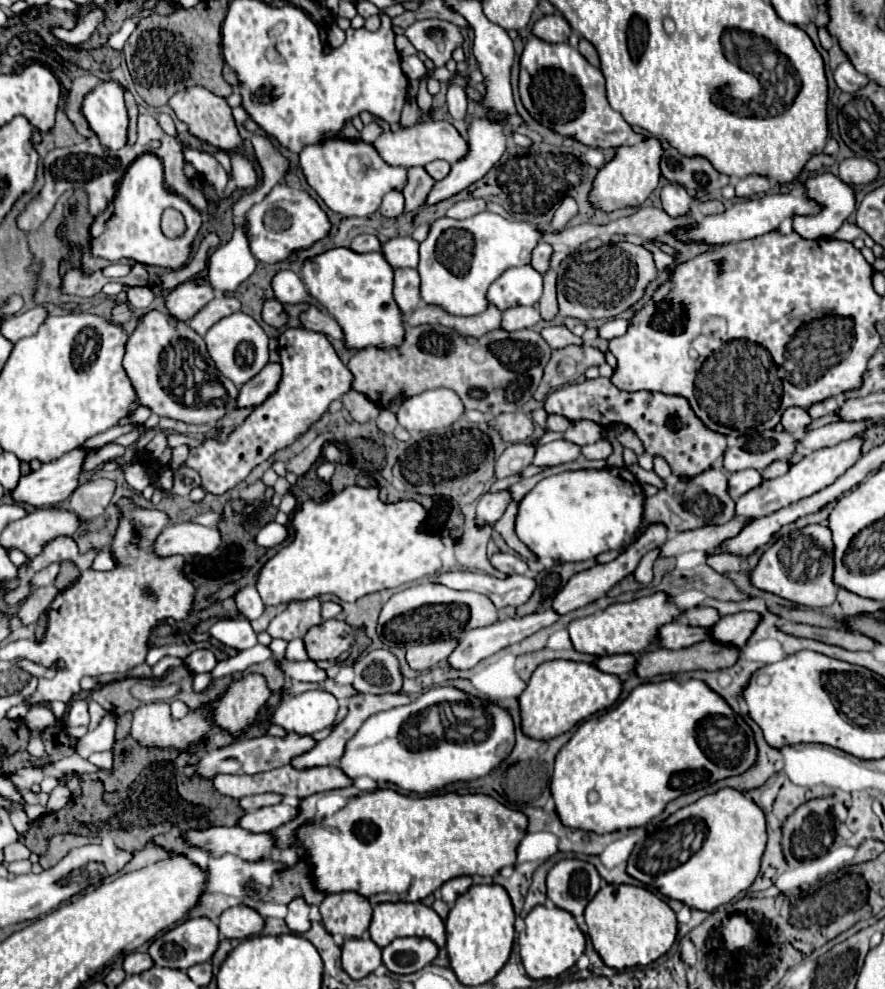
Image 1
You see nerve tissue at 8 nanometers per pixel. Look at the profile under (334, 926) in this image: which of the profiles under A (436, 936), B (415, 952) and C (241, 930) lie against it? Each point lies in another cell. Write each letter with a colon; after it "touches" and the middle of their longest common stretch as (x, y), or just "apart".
A: touches (370, 919)
B: apart
C: apart

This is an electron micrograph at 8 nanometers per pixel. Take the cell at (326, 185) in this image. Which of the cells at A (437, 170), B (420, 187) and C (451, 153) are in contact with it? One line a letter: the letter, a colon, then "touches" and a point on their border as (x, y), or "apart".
A: apart
B: touches (406, 179)
C: touches (383, 159)

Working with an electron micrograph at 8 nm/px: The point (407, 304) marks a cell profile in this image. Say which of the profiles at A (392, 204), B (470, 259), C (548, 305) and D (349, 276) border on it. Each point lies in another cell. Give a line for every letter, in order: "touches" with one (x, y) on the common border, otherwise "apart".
A: apart
B: touches (419, 284)
C: apart
D: touches (393, 297)

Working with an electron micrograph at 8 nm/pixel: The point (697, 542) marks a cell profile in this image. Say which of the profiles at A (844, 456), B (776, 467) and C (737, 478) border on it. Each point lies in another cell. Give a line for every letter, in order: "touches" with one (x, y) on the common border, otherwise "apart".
A: touches (742, 517)
B: apart
C: apart

